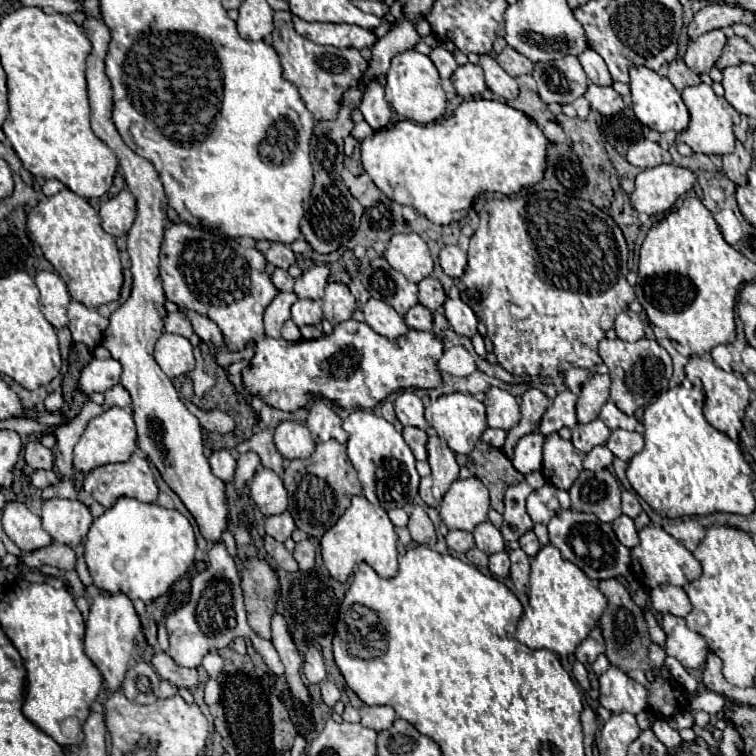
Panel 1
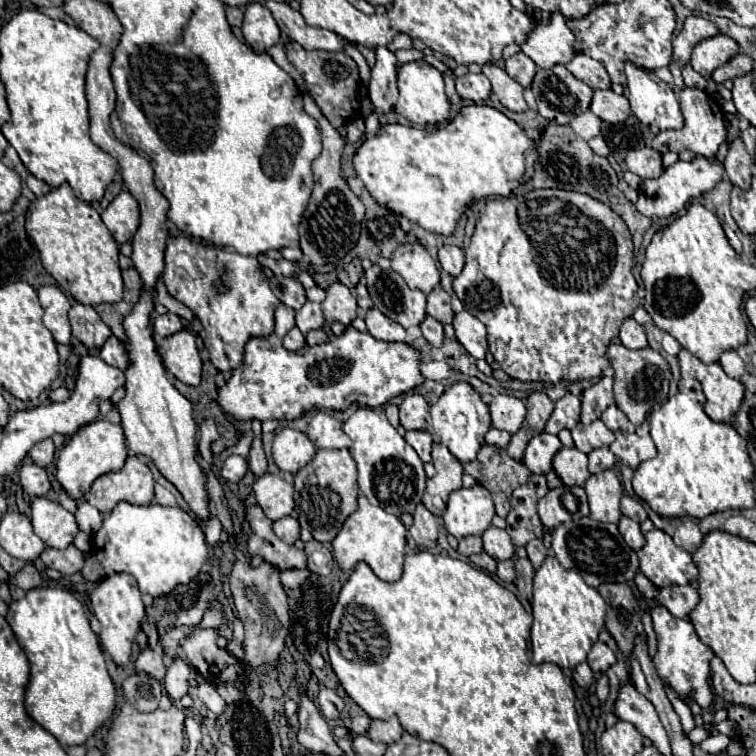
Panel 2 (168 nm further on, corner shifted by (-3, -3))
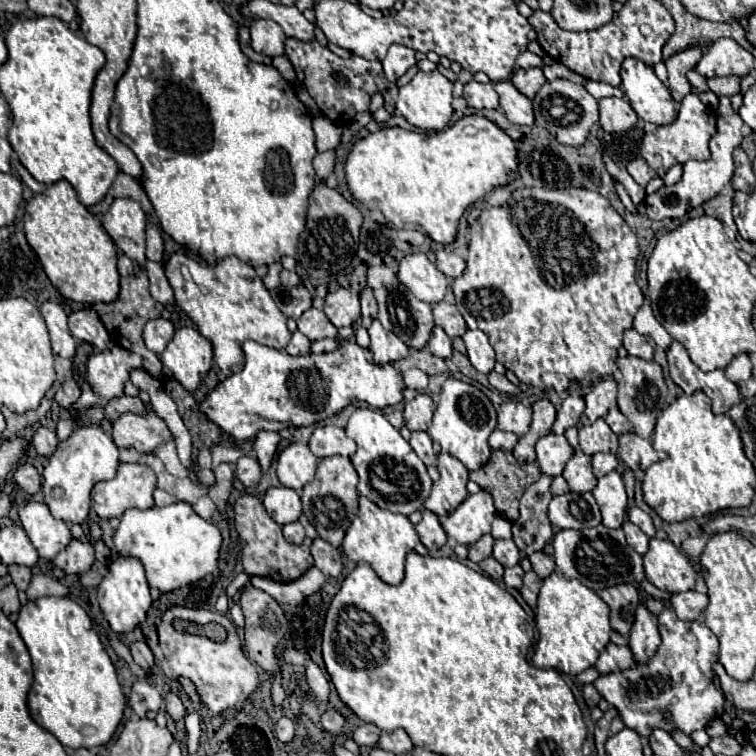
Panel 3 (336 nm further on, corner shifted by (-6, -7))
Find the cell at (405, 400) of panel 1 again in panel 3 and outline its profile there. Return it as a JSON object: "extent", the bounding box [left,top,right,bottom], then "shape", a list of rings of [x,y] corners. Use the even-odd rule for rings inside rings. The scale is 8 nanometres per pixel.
{"extent":[404,393,434,431],"shape":[[[426,393],[416,395],[410,403],[406,403],[404,409],[404,421],[410,431],[428,431],[434,415],[434,403],[432,397]]]}

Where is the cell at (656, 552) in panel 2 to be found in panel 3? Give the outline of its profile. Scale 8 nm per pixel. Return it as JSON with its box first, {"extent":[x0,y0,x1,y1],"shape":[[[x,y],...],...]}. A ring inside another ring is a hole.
{"extent":[644,539,698,593],"shape":[[[650,539],[650,549],[644,555],[644,571],[650,583],[668,593],[690,591],[698,579],[690,559],[670,539]]]}

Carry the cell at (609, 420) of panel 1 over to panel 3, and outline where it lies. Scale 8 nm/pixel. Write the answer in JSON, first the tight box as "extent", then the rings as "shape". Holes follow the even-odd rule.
{"extent":[604,409,632,435],"shape":[[[610,409],[608,415],[604,417],[604,421],[610,425],[610,429],[616,435],[622,435],[622,433],[630,433],[632,431],[632,423],[620,413],[620,409]]]}

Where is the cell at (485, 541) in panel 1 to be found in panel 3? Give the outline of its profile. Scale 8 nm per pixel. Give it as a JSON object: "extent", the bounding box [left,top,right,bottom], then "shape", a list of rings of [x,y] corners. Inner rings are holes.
{"extent":[494,539,520,567],"shape":[[[496,539],[494,541],[494,559],[502,563],[504,567],[518,565],[520,561],[520,551],[512,539]]]}

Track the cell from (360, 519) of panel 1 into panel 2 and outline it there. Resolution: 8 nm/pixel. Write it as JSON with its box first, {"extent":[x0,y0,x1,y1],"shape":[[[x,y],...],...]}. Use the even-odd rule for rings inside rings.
{"extent":[333,495,407,581],"shape":[[[359,495],[359,509],[347,517],[341,531],[333,539],[333,557],[337,559],[343,571],[355,567],[357,561],[365,561],[373,573],[383,581],[399,581],[403,573],[403,559],[405,559],[405,543],[407,543],[407,529],[397,515],[383,511],[367,501],[367,497]]]}

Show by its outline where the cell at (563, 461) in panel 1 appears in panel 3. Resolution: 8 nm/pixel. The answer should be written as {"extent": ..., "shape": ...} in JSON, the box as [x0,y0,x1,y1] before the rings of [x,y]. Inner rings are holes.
{"extent":[562,451,596,493],"shape":[[[582,451],[572,455],[572,459],[566,463],[562,475],[564,475],[570,491],[586,493],[596,487],[596,477],[592,473],[592,459],[588,455],[584,455]]]}

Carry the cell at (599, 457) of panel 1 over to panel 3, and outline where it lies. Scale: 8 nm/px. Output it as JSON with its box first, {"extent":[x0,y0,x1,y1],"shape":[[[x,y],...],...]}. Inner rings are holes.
{"extent":[592,453,618,477],"shape":[[[596,453],[592,457],[592,467],[594,467],[594,475],[602,477],[618,467],[618,457],[612,453]]]}

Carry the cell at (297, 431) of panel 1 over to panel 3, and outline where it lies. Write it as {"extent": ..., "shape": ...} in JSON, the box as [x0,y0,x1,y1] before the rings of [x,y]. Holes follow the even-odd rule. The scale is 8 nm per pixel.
{"extent":[278,441,318,491],"shape":[[[292,441],[280,455],[278,455],[278,479],[284,487],[302,491],[302,487],[314,479],[318,459],[310,451],[306,443]]]}

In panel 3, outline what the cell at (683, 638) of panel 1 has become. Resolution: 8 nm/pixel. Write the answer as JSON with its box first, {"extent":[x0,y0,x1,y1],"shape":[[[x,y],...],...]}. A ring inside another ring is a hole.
{"extent":[594,607,724,737],"shape":[[[666,607],[658,617],[658,631],[662,643],[646,665],[634,665],[632,669],[602,675],[594,681],[598,693],[618,709],[624,719],[624,725],[638,731],[642,737],[654,727],[672,731],[674,727],[690,735],[696,729],[704,729],[710,719],[724,713],[724,695],[714,685],[714,663],[718,661],[718,639],[716,635],[696,623],[680,621],[670,607]],[[662,711],[670,711],[672,719],[664,721]]]}

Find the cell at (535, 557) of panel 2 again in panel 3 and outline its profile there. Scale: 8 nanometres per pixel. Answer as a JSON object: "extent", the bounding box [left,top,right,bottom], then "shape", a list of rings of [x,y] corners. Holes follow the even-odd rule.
{"extent":[530,551,556,579],"shape":[[[536,551],[534,555],[530,555],[530,563],[532,563],[532,569],[536,571],[536,575],[542,579],[548,577],[556,569],[554,559],[550,555],[546,555],[544,551]]]}

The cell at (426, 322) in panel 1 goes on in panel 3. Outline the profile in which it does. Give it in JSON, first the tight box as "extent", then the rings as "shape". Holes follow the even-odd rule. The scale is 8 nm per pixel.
{"extent":[428,327,452,359],"shape":[[[434,327],[432,337],[430,337],[430,341],[428,341],[428,349],[430,349],[436,357],[448,359],[448,357],[452,355],[452,341],[450,341],[450,337],[448,337],[440,327]]]}

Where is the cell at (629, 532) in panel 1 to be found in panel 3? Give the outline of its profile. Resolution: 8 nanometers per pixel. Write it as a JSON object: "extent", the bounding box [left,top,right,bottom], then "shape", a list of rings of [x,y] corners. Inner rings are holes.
{"extent":[622,521,648,555],"shape":[[[626,521],[626,523],[622,525],[622,529],[624,529],[624,533],[626,533],[628,543],[630,543],[640,555],[644,555],[644,553],[648,551],[648,535],[646,535],[640,527],[636,527],[634,523],[630,523],[630,521]]]}

